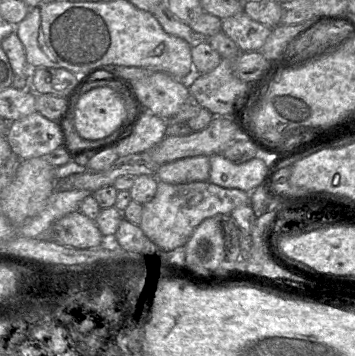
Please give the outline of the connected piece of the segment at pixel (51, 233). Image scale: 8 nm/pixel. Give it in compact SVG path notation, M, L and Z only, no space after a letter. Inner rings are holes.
M78 211L54 221L44 232L43 239L79 249L98 247L103 242L94 220Z

